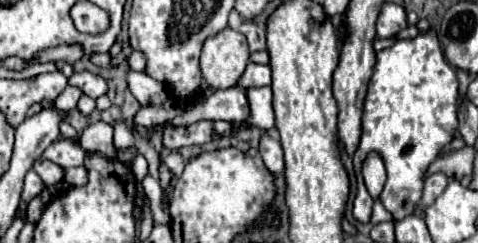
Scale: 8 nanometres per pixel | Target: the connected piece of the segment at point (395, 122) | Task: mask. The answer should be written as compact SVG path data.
M433 27L425 33L419 33L415 39L395 41L395 45L377 53L377 61L373 67L373 75L369 81L369 91L367 91L365 107L363 107L361 143L353 155L353 165L357 173L357 197L353 203L353 215L357 221L369 223L371 207L373 207L373 199L367 195L365 183L359 173L363 159L367 157L369 151L379 151L387 167L387 183L379 195L383 207L395 217L395 221L403 219L403 215L409 215L409 211L417 207L421 199L421 191L423 191L423 173L439 157L443 145L447 145L453 139L453 131L457 129L457 99L459 99L457 91L459 91L457 73L445 61L445 55L441 51L441 45Z

